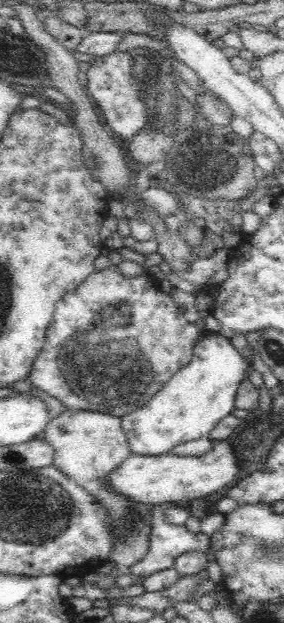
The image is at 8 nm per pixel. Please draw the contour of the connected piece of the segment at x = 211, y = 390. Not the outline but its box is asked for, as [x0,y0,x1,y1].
[120,333,249,456]

